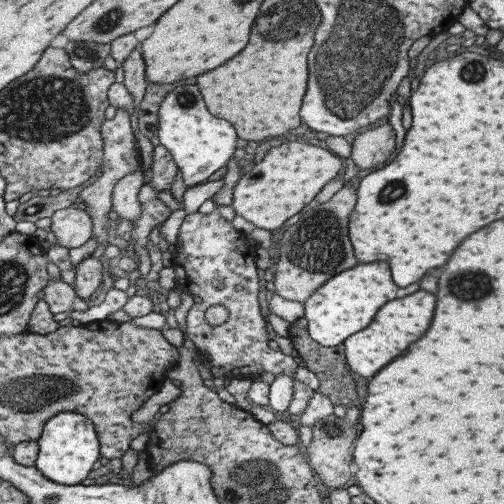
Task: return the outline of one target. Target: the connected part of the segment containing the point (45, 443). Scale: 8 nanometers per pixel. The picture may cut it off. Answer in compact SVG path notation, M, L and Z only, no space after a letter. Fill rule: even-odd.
M62 411L49 418L37 443L39 453L35 467L48 480L66 486L80 484L91 470L96 469L101 458L99 438L91 418L76 411Z

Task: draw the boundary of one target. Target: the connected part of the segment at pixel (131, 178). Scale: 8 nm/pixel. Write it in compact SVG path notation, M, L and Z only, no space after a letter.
M136 169L126 173L113 188L111 201L113 208L121 218L133 221L142 212L141 202L138 202L138 193L145 186L144 171Z

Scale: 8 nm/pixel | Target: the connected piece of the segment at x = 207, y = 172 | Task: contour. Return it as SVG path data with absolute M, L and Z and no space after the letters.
M178 81L160 103L158 140L181 170L184 184L193 187L206 182L222 166L226 167L236 150L238 136L230 122L220 120L206 110L198 86Z

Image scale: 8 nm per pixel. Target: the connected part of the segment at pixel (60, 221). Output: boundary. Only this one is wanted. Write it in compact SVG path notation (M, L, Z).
M75 205L55 211L51 219L57 244L68 250L81 247L93 236L92 217Z

